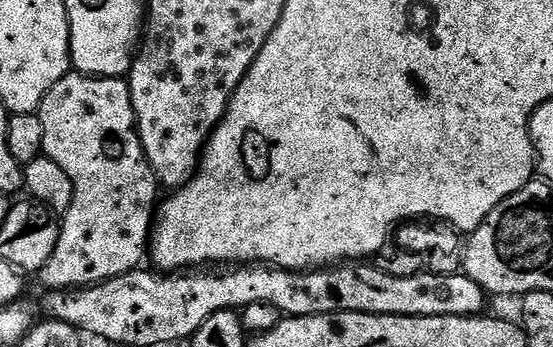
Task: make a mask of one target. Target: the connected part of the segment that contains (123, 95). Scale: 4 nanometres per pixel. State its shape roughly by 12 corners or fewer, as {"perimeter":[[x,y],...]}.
{"perimeter":[[66,73],[39,104],[73,203],[37,280],[140,268],[157,182],[122,77]]}

